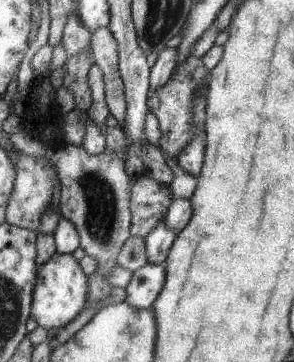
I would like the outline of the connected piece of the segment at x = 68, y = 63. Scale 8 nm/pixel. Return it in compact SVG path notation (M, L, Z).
M83 50L66 58L61 66L63 72L61 84L72 94L79 96L79 108L84 114L89 110L92 102L86 80L91 64L94 64L94 58L90 55L90 50Z

